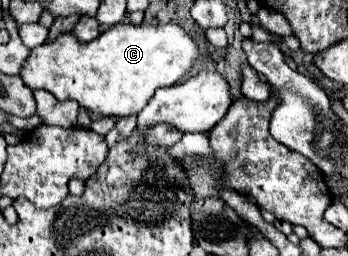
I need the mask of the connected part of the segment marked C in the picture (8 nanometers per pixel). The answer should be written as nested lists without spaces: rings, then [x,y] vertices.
[[[116,24],[92,42],[78,42],[74,34],[62,34],[52,44],[32,50],[22,66],[22,80],[32,88],[44,88],[58,100],[76,100],[102,116],[138,116],[158,88],[174,86],[200,58],[196,40],[178,24]]]

